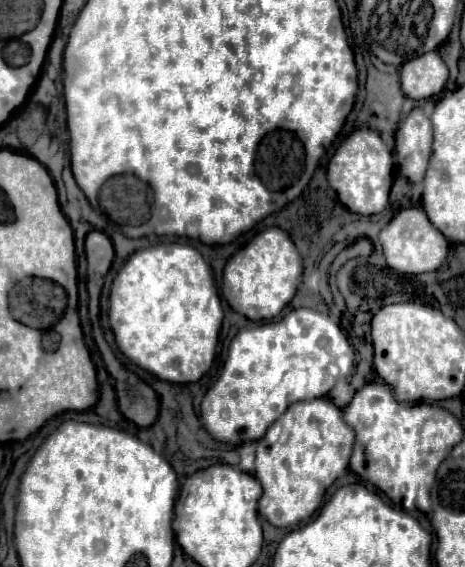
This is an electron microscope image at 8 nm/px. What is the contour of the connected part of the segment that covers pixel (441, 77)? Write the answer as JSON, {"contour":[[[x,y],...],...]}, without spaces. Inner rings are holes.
{"contour":[[[437,51],[423,53],[423,57],[415,57],[401,67],[401,89],[415,101],[441,93],[447,79],[447,65]]]}

